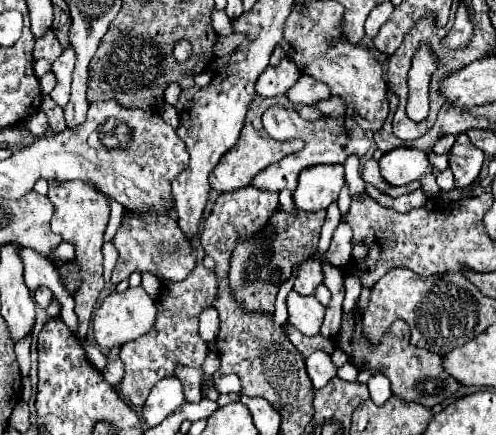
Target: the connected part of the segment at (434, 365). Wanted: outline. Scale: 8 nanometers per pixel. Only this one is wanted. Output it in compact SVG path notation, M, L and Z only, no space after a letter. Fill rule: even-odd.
M356 308L356 312L344 316L342 320L342 328L338 334L338 348L342 348L348 354L350 364L354 364L358 370L366 370L370 368L380 368L392 382L392 392L408 402L418 402L422 406L442 406L444 402L450 402L450 396L454 396L462 384L456 382L444 368L442 368L442 356L432 354L424 348L416 348L410 346L410 328L406 326L406 322L396 320L390 328L390 332L382 338L382 342L372 348L366 338L362 336L362 326L360 326L362 314Z

